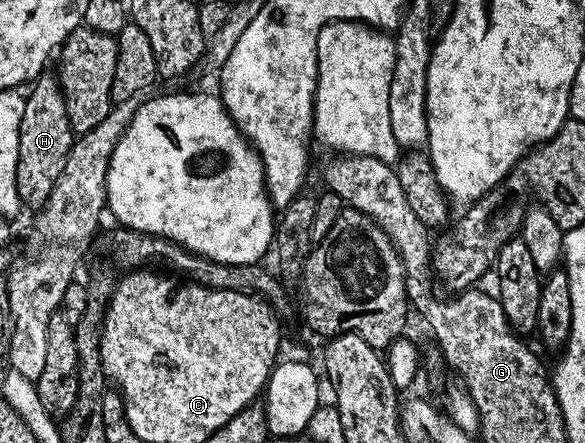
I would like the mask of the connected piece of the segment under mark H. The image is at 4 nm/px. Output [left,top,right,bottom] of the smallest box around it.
[17,73,75,209]

